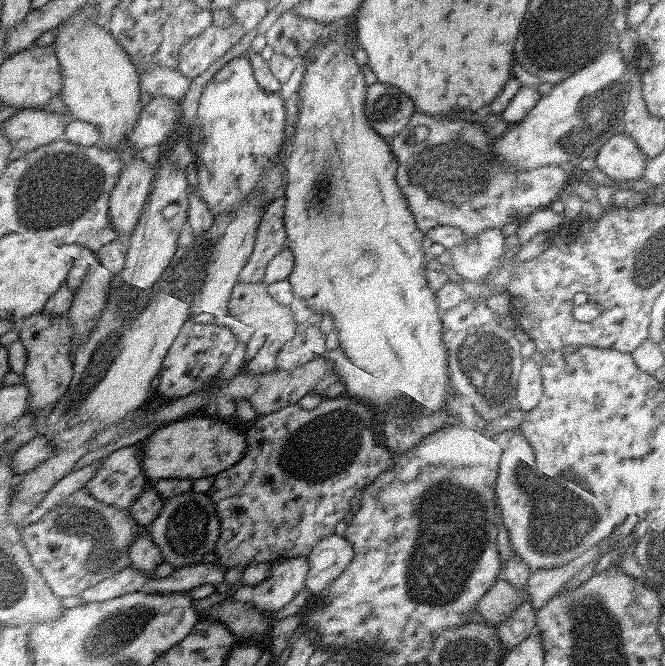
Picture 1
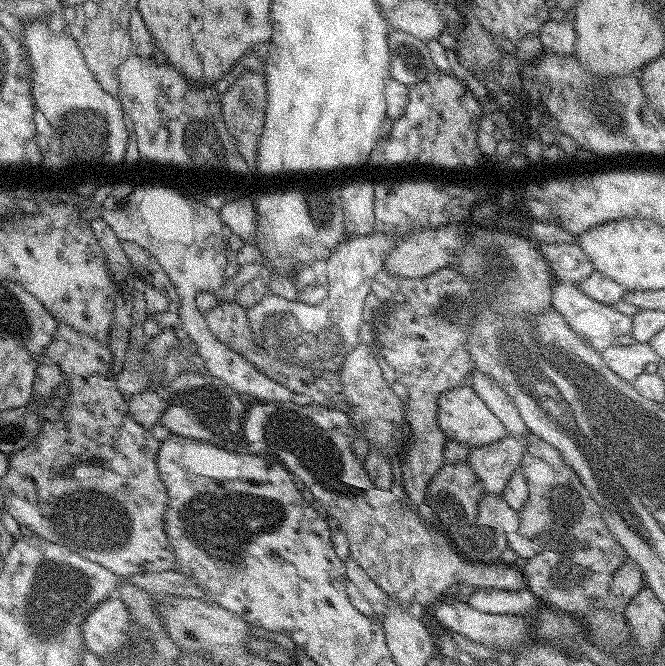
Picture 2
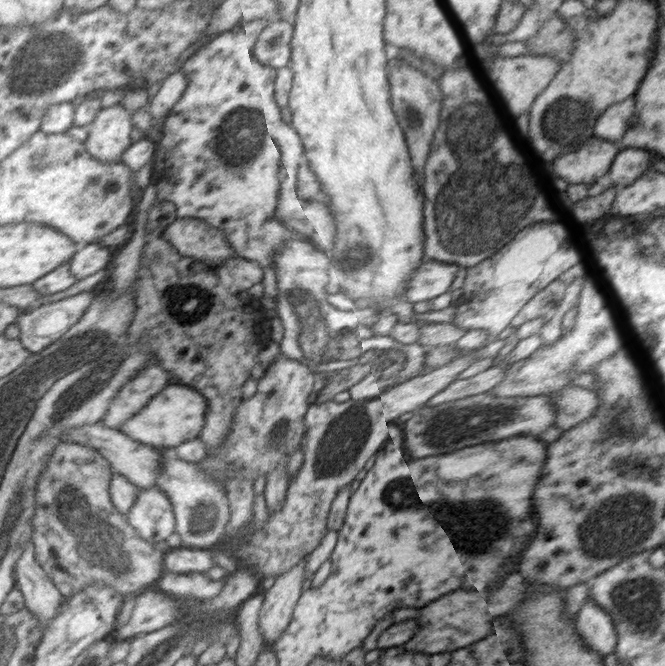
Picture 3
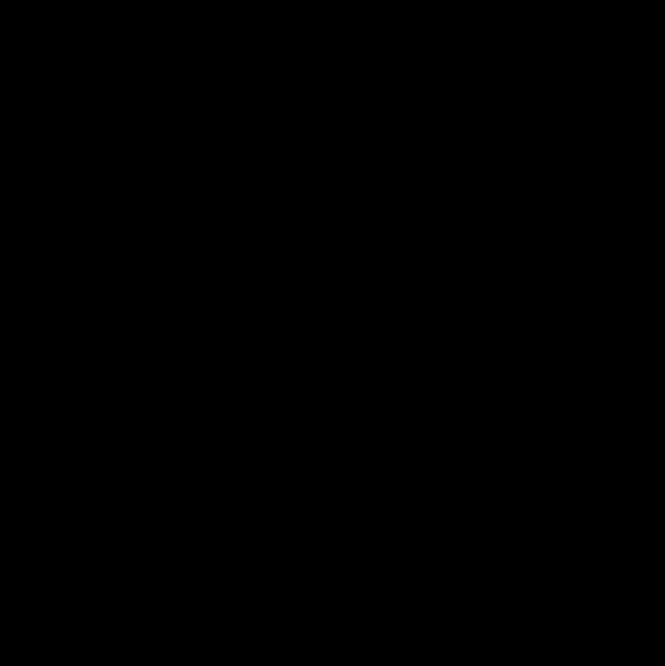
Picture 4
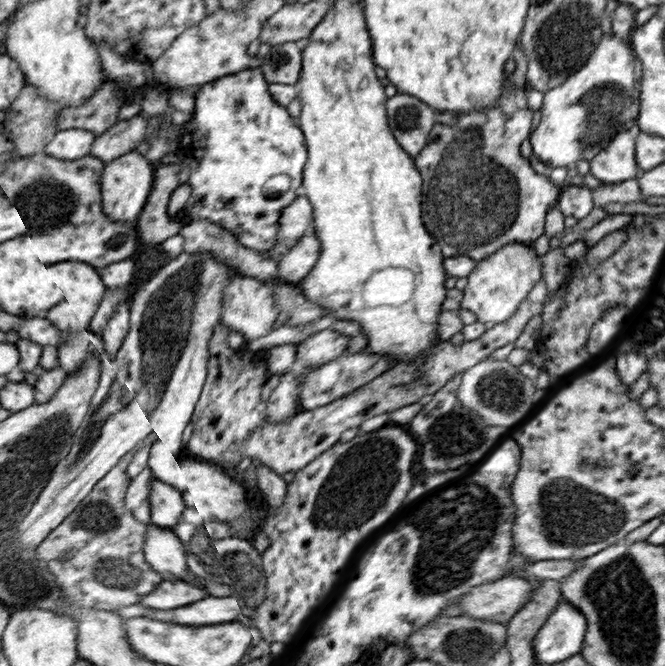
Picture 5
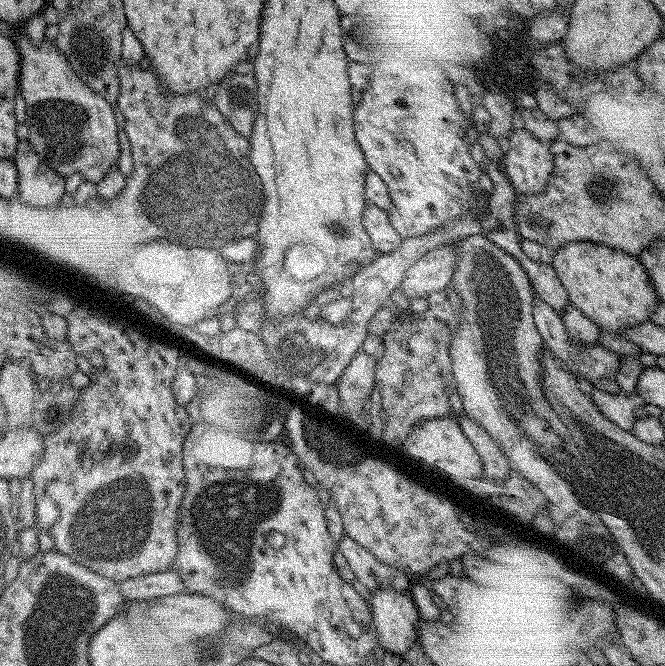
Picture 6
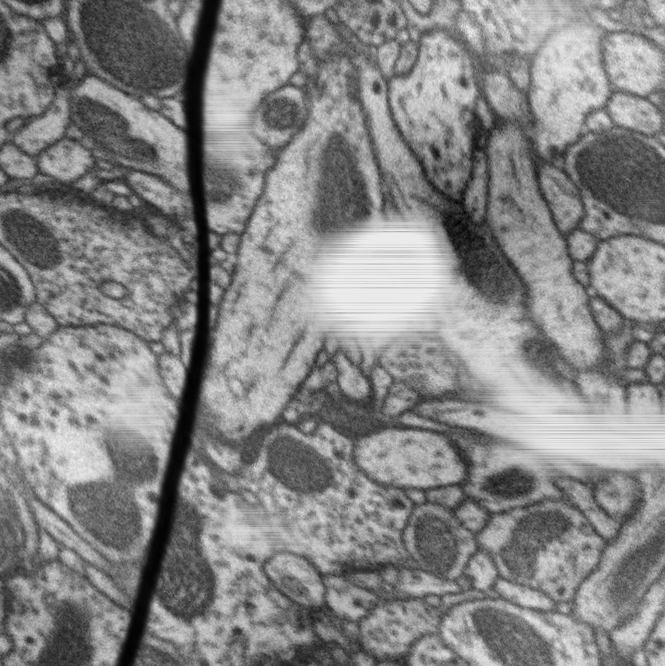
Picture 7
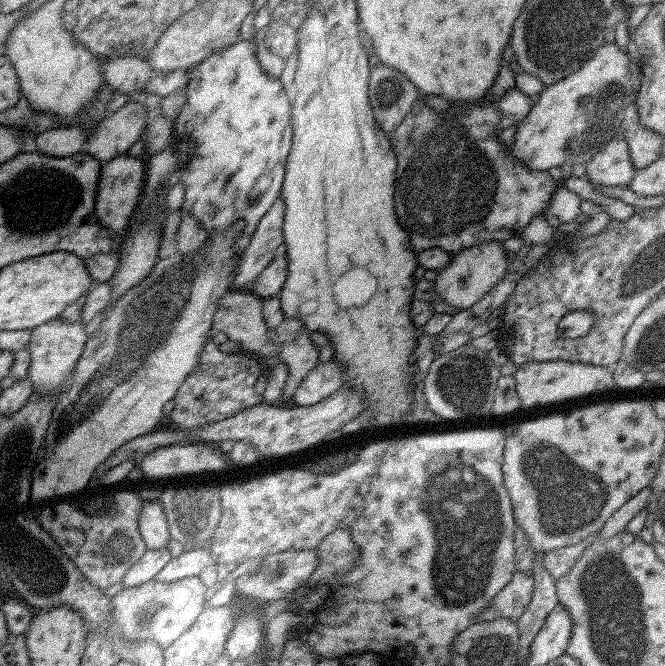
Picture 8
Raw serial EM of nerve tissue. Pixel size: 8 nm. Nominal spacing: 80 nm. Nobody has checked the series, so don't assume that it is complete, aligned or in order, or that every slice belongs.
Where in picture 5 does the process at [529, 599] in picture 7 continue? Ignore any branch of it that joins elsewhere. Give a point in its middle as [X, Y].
[174, 594]

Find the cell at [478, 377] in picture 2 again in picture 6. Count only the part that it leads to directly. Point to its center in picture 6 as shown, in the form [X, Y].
[496, 467]

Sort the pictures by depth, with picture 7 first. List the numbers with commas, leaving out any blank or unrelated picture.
7, 1, 8, 5, 6, 2, 3

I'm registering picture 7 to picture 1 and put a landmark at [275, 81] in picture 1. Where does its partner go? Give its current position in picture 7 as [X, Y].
[395, 62]

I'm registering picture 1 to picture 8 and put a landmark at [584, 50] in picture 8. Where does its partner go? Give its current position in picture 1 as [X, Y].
[588, 44]

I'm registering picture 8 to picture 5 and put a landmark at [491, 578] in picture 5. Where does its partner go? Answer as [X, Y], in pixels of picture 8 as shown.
[502, 580]

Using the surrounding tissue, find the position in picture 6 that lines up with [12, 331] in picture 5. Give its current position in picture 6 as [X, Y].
[640, 359]

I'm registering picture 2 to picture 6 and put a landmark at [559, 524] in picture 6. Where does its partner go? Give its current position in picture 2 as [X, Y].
[529, 472]

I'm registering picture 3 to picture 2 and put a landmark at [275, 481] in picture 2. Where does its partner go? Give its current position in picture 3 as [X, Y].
[390, 460]

